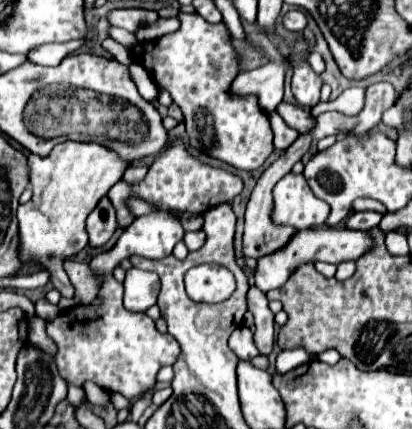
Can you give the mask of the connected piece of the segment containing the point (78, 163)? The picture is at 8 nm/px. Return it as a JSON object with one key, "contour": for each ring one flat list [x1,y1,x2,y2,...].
{"contour":[[66,140,54,146,52,152,44,158,30,154,28,166,32,198,30,202,18,206,18,258,22,264,48,270,54,288,60,290,62,296,74,296,74,286,70,284,62,262,64,258,78,254,88,244,86,218,96,208,100,198,122,178,128,162,100,144]]}

